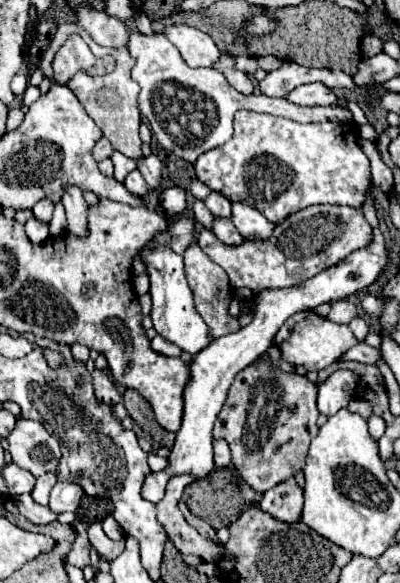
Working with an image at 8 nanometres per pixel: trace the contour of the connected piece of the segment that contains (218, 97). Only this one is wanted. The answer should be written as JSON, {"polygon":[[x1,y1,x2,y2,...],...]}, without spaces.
{"polygon":[[129,32,129,52,135,58,131,78,141,86,139,110,149,120,159,144,171,150,185,162,195,162,199,154,225,144,233,136,233,114,241,108,255,112,269,112,275,116,291,118,297,122,351,122,353,116,347,108,321,108,297,106,287,100,267,98,263,94,243,96,215,68,189,68,177,48,163,34]]}

